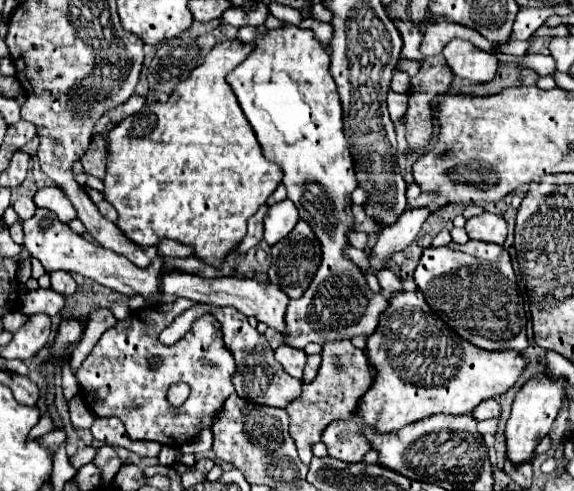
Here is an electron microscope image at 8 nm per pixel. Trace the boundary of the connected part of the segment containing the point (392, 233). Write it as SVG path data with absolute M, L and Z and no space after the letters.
M407 207L407 213L403 213L403 217L399 217L399 221L395 221L395 225L389 225L387 229L383 229L377 245L371 251L371 271L369 273L377 273L379 269L383 269L387 265L387 261L393 253L409 247L415 241L415 237L419 235L423 223L427 221L427 217L431 213L433 213L433 209L429 209L429 207L419 207L419 209Z

